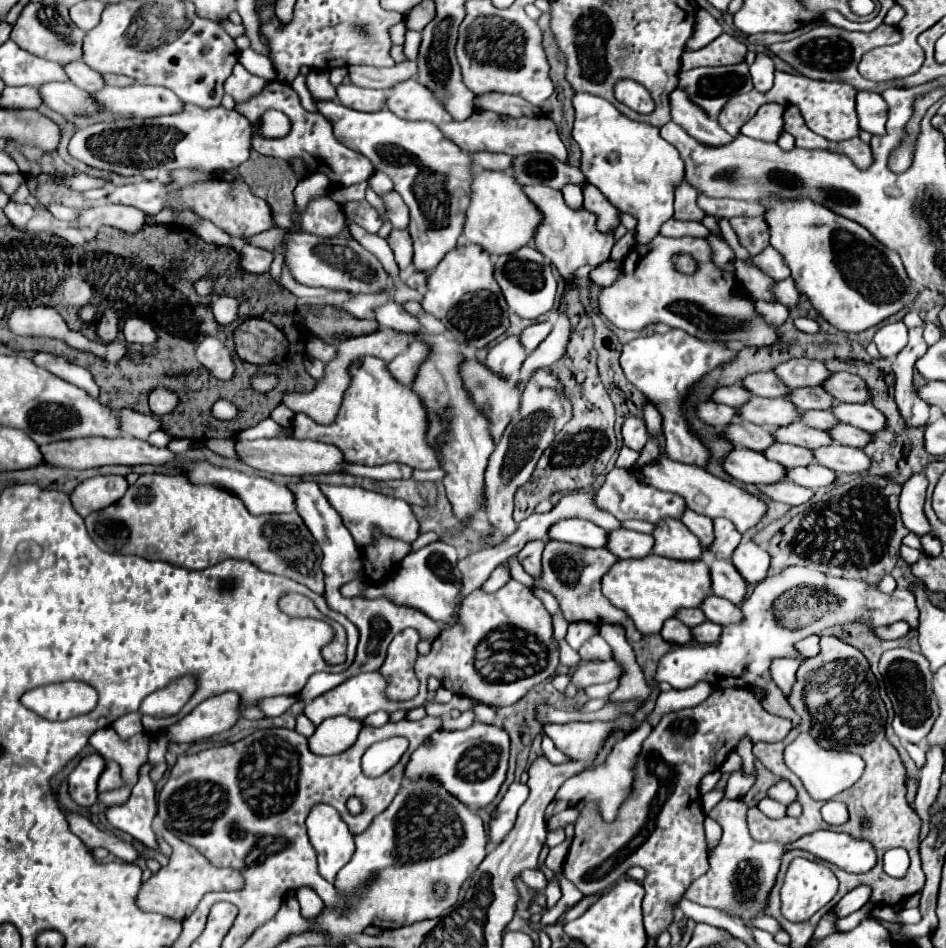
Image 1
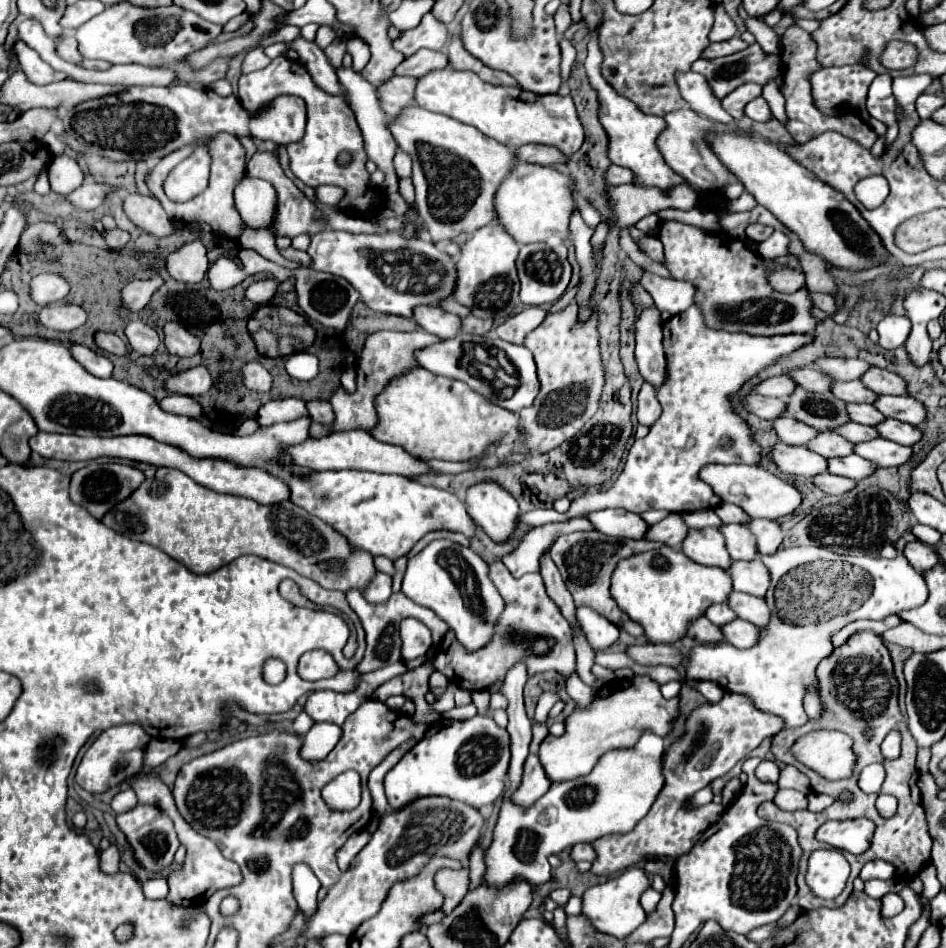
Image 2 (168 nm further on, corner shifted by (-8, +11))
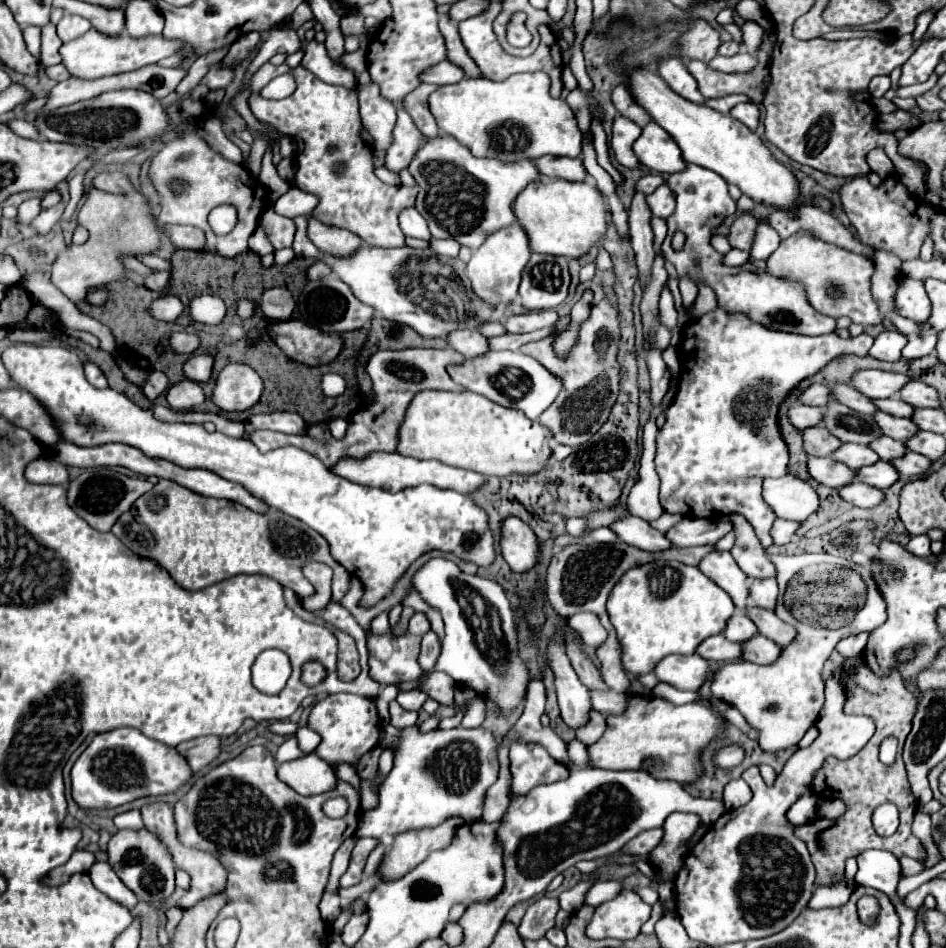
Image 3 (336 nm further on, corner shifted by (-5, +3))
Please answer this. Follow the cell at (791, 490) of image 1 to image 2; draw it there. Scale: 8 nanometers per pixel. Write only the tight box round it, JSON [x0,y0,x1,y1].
[811,472,855,494]

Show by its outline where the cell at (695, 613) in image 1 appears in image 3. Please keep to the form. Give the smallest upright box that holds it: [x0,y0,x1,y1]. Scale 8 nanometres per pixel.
[724,612,756,642]

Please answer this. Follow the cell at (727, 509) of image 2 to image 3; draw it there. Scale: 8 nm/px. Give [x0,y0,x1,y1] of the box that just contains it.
[668,518,732,548]

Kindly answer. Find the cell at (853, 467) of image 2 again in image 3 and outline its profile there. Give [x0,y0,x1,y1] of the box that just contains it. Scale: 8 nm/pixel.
[858,460,900,490]

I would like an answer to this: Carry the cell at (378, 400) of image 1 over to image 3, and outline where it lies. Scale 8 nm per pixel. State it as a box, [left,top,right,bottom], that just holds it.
[398,392,554,476]

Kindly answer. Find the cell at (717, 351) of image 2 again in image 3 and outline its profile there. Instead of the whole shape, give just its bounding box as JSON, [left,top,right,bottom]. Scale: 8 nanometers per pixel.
[656,308,874,548]

